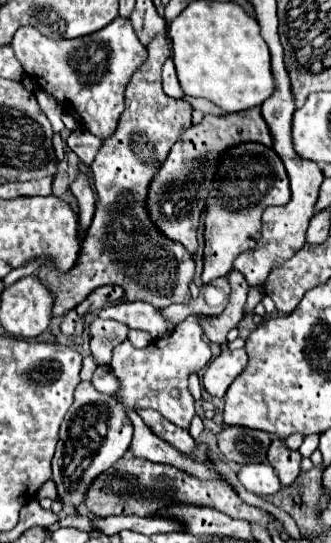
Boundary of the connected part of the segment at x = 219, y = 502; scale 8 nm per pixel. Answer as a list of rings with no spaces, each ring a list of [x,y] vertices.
[[[123,457],[115,463],[115,467],[111,467],[111,471],[105,471],[103,475],[99,475],[99,479],[95,479],[95,483],[91,485],[91,491],[87,493],[85,505],[97,517],[111,517],[111,515],[147,517],[147,515],[155,513],[159,507],[169,505],[173,501],[203,503],[207,507],[215,507],[217,511],[221,511],[229,517],[259,523],[261,527],[267,527],[267,519],[273,519],[273,515],[265,513],[263,509],[243,503],[239,499],[239,495],[219,475],[215,475],[213,481],[201,481],[175,467],[151,463],[145,459],[137,459],[137,457],[129,457],[129,459]]]

